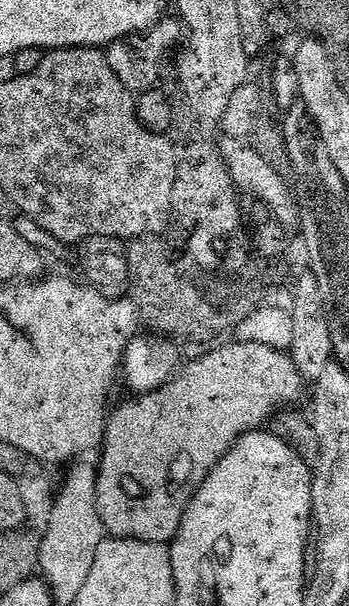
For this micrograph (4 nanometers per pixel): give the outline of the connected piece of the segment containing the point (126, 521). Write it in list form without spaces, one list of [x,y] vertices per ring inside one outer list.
[[[233,340],[231,344],[214,350],[205,357],[196,360],[189,360],[177,372],[172,380],[167,381],[160,389],[155,389],[153,393],[142,393],[133,396],[133,401],[128,401],[125,405],[120,405],[111,410],[110,416],[104,427],[104,444],[102,452],[99,454],[98,472],[96,475],[96,494],[98,495],[98,515],[104,524],[105,534],[113,537],[125,537],[135,541],[153,541],[159,545],[171,543],[176,540],[176,533],[180,530],[180,524],[184,518],[184,513],[188,510],[188,505],[192,501],[192,496],[202,487],[202,483],[210,474],[215,465],[221,461],[227,453],[232,450],[233,445],[246,433],[259,430],[267,426],[277,413],[285,407],[295,406],[296,400],[300,397],[300,392],[306,388],[306,382],[300,376],[298,367],[293,363],[291,356],[285,350],[275,349],[272,346],[263,345],[261,342],[242,342]]]

